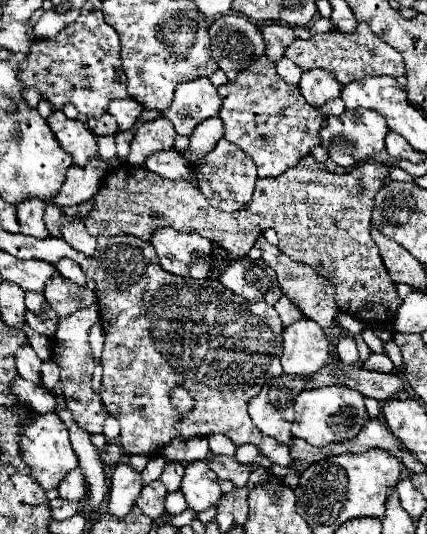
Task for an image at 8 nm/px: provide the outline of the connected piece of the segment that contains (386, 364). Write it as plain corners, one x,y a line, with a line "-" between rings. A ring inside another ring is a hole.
370,355
366,361
364,361
364,369
368,371
378,371
378,373
392,373
394,371
394,365
392,361
386,357
386,355

